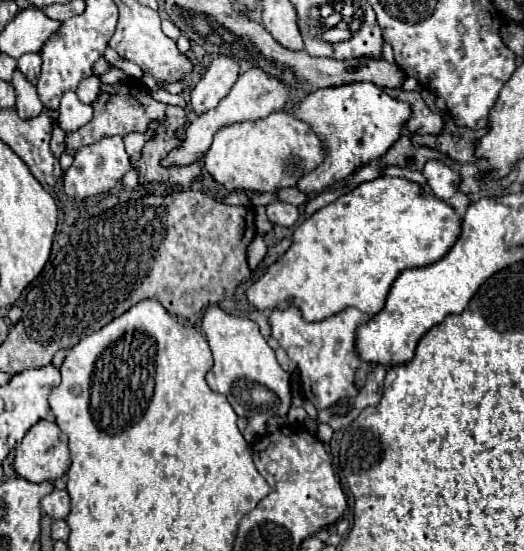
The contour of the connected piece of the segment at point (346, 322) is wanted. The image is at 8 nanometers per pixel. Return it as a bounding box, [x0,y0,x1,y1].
[269,304,369,408]

